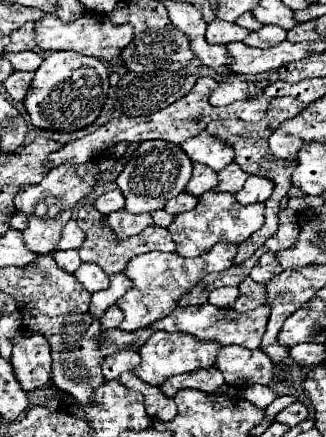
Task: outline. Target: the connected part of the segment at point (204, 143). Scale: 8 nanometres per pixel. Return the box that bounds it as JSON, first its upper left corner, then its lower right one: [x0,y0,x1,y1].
[181,132,235,172]

